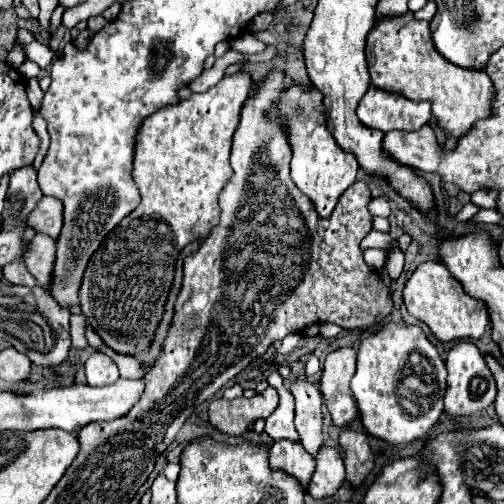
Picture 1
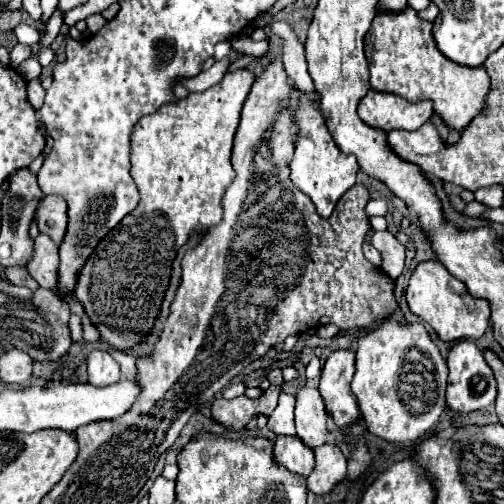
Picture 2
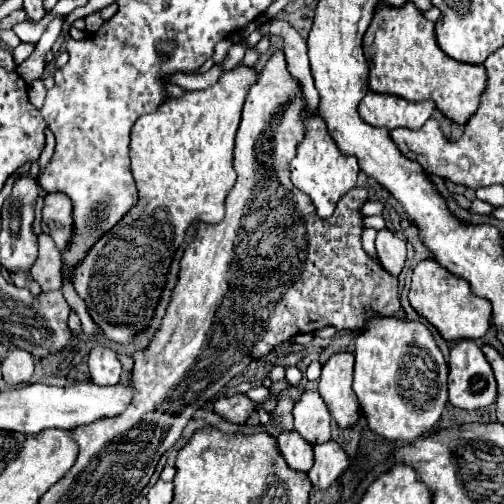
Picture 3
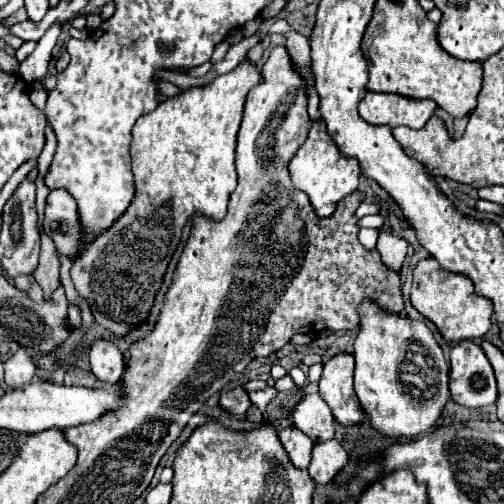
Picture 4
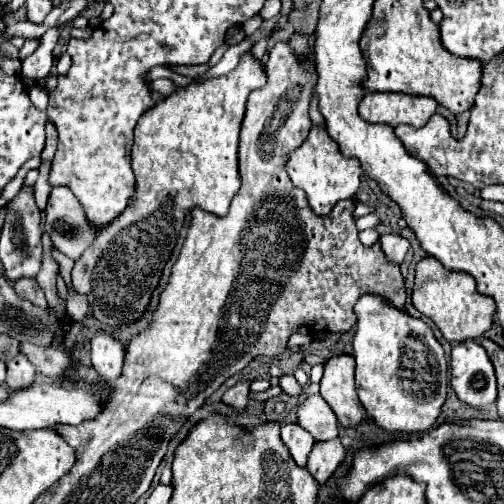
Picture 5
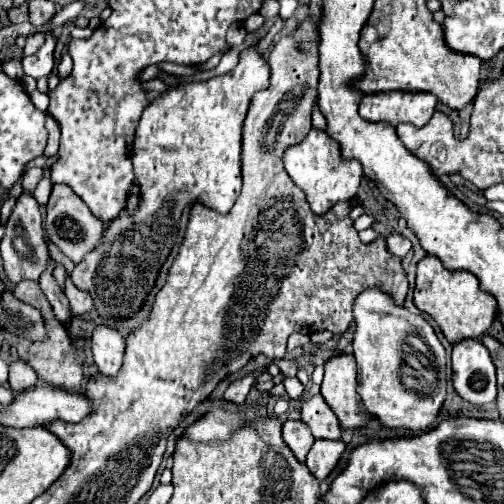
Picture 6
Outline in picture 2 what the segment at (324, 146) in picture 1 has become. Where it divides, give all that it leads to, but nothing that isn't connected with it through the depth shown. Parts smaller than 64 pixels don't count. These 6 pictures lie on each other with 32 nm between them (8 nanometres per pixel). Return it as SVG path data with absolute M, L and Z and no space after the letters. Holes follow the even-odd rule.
M300 90L290 92L290 100L288 100L288 110L292 112L292 120L294 124L298 124L298 136L294 140L294 158L290 162L290 178L294 182L294 186L298 190L302 190L306 196L310 196L310 200L316 206L316 212L322 218L328 218L336 206L336 202L340 200L340 196L352 188L356 184L356 172L358 172L358 162L356 156L352 154L344 154L334 138L330 136L326 122L320 114L320 110L316 108L320 104L320 96L316 94L314 98L302 94Z

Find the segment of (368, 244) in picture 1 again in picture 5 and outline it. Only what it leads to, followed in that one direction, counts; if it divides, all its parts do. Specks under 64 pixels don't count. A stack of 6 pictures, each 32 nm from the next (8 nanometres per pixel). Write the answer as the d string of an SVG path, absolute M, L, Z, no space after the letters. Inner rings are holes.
M382 234L378 242L380 242L380 248L382 248L386 260L400 266L410 248L410 242L398 234Z

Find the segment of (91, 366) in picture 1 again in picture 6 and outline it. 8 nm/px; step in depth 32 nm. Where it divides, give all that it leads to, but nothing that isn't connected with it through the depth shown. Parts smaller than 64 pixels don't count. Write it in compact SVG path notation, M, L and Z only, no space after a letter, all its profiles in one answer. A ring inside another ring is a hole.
M96 326L92 334L92 358L98 372L112 378L118 374L124 356L124 338L110 326Z

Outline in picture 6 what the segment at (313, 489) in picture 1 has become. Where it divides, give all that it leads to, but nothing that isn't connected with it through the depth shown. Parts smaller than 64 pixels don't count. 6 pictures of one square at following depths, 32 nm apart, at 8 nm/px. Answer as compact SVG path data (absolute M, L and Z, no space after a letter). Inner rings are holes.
M316 440L312 450L308 452L306 466L308 470L322 482L328 478L328 474L336 468L344 454L342 440Z

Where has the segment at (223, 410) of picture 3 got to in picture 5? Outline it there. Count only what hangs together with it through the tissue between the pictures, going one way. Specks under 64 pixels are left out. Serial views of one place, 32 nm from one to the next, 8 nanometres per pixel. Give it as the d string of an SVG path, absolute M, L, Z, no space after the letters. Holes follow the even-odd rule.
M238 382L236 386L232 386L232 388L228 388L228 390L224 392L222 402L228 404L228 406L232 406L234 410L242 412L242 410L246 408L246 404L248 404L248 392L250 392L250 390L244 388L244 382Z

